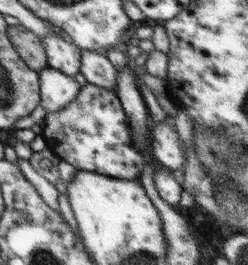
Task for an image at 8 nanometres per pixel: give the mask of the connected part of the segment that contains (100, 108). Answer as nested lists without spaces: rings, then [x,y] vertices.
[[[91,83],[81,87],[67,107],[46,115],[41,136],[55,155],[71,163],[77,171],[137,181],[145,166],[143,155],[133,143],[127,115],[118,95]]]

